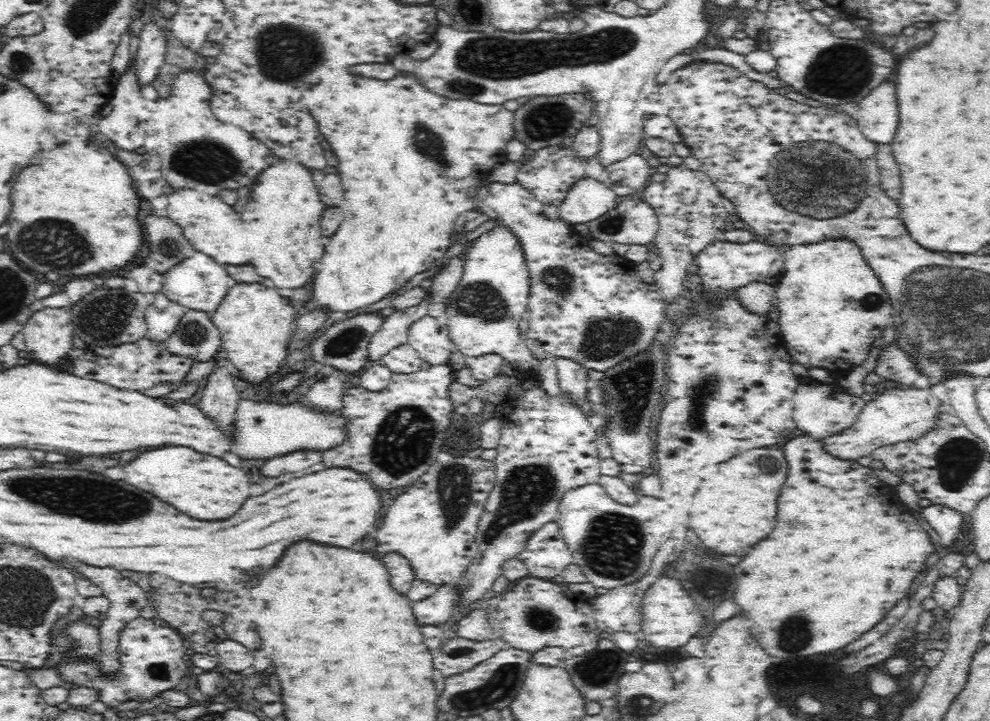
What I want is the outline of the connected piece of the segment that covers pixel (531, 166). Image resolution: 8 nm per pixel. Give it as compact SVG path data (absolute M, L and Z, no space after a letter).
M547 147L532 154L532 158L526 162L517 173L517 183L530 191L543 205L560 205L566 190L581 177L586 176L583 161L575 160L571 151L560 147Z

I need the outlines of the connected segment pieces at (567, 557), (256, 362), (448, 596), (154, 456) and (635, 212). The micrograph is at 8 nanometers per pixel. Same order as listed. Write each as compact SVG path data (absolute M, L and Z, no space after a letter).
M550 520L550 522L544 522L544 524L538 526L536 530L532 530L532 532L528 534L528 538L524 540L522 548L516 552L515 557L524 564L530 576L539 579L551 579L552 577L558 576L564 566L573 563L572 555L570 551L568 551L566 543L559 535L558 525L552 520Z
M235 281L234 285L228 285L226 292L222 294L222 300L218 300L214 310L209 313L210 322L218 329L221 346L226 350L230 363L233 363L234 371L251 382L264 380L270 372L278 371L287 356L285 345L290 338L295 310L290 299L281 296L278 291L267 282Z
M443 585L422 600L408 600L408 605L418 626L442 625L450 620L456 611L450 606L450 600L454 600L454 595L451 594L450 587Z
M164 446L142 452L122 466L122 472L128 484L150 492L162 502L168 502L180 512L200 520L220 520L222 516L230 516L230 512L250 496L248 480L240 468L186 446Z
M635 193L619 197L611 210L587 225L596 240L649 246L656 234L658 220L652 206Z

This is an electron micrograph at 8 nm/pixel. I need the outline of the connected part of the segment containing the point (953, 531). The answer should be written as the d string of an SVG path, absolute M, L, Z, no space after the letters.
M934 505L921 508L921 515L915 516L914 510L912 512L908 508L908 515L914 517L916 520L926 522L938 536L936 548L948 548L952 544L952 540L956 538L960 524L962 524L962 516L956 511L951 511L946 507L935 507Z

